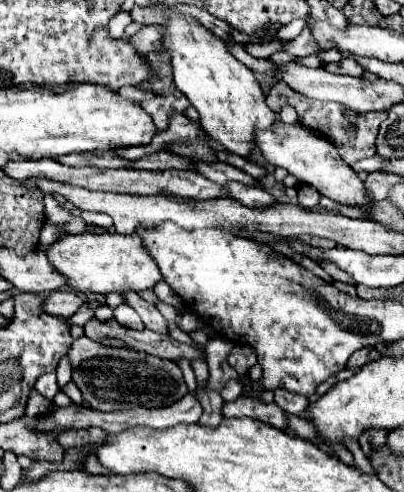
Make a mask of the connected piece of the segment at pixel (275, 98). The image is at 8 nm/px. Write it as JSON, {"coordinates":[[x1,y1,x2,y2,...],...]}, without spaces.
{"coordinates":[[278,80,270,90,268,90,268,96,266,96,266,102,270,106,272,112,280,112,284,106,292,106,296,112,298,112,298,122,302,122,302,126,322,134,324,138,328,138,340,152,342,160,346,164,352,164,356,160,362,160,362,158,370,158,370,156,376,156,376,146,374,146,374,140,376,140,376,134,378,134,378,126,380,122,386,118,386,112,370,112,370,114,360,114,356,118,356,122,348,122,346,116,344,116,344,106,342,104,334,104,334,102,320,102,320,100,312,100,312,98,304,98,302,94,298,94,296,90,292,90,290,86,284,84,284,80]]}

